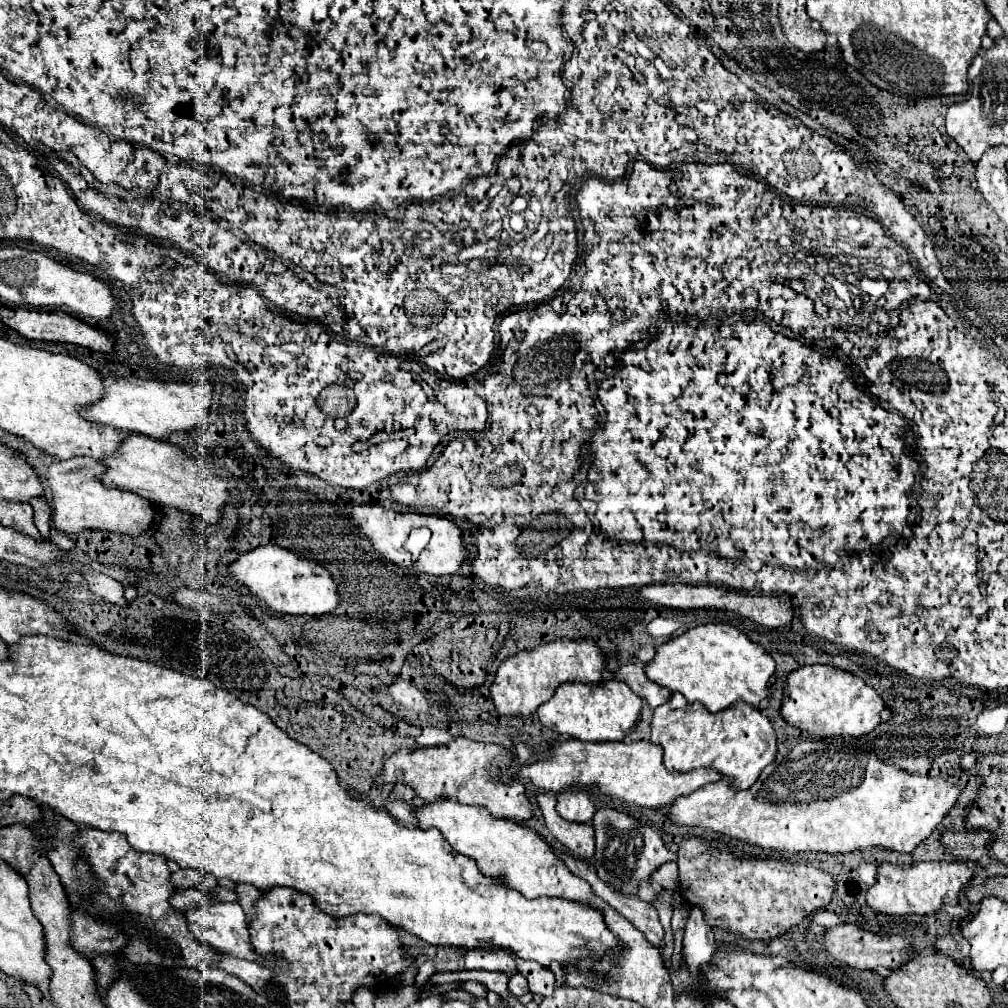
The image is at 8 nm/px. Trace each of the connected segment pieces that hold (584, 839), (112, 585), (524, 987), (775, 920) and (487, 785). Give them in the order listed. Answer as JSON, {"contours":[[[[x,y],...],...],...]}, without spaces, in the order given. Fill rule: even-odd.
{"contours":[[[[540,793],[538,805],[540,805],[544,821],[550,829],[550,833],[556,837],[556,841],[560,841],[570,851],[572,857],[584,859],[584,861],[592,859],[592,855],[594,855],[594,829],[592,829],[592,825],[576,825],[576,823],[564,821],[554,811],[556,797],[550,793],[548,795]]],[[[78,564],[78,566],[83,573],[86,572],[84,578],[92,593],[104,597],[106,601],[110,601],[110,603],[114,603],[114,605],[128,605],[128,601],[124,599],[124,587],[122,587],[118,581],[114,581],[112,577],[106,577],[106,575],[100,573],[100,571],[93,571],[81,564]]],[[[514,973],[514,975],[510,977],[508,989],[510,989],[510,993],[514,993],[516,997],[528,993],[528,981],[526,981],[526,977],[524,977],[522,973]]],[[[700,839],[680,843],[678,869],[678,893],[688,907],[702,909],[710,927],[720,927],[746,939],[770,941],[786,933],[812,911],[828,905],[834,891],[832,877],[812,865],[762,859],[742,861],[728,851],[712,851]]],[[[456,737],[452,743],[448,745],[438,745],[438,747],[416,747],[416,749],[400,749],[396,751],[392,757],[388,757],[384,769],[376,775],[376,783],[404,783],[408,787],[414,789],[416,797],[422,799],[422,803],[430,805],[436,801],[444,801],[444,799],[454,799],[462,805],[480,805],[486,807],[492,817],[506,817],[506,819],[530,819],[532,817],[532,805],[524,793],[524,785],[522,783],[500,783],[496,777],[496,769],[506,769],[512,763],[512,753],[500,745],[492,745],[492,743],[476,743],[470,741],[466,737]]]]}

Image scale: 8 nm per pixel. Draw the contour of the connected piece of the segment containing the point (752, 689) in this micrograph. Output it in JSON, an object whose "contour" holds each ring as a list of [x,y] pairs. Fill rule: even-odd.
{"contour":[[[706,623],[668,639],[656,647],[656,655],[646,663],[646,677],[660,687],[682,693],[686,701],[700,701],[716,713],[736,701],[758,705],[768,695],[768,679],[774,673],[774,659],[768,657],[742,631],[722,623]]]}

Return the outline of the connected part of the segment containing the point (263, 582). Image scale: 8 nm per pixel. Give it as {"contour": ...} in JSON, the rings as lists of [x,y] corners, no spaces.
{"contour":[[[264,545],[242,553],[236,561],[228,565],[228,575],[248,587],[250,593],[262,599],[274,613],[324,615],[340,603],[332,575],[318,561],[298,557],[278,545]]]}

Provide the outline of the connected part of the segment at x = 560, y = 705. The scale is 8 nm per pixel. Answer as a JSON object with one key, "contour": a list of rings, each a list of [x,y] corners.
{"contour":[[[610,679],[594,685],[584,683],[564,683],[552,699],[538,707],[538,719],[548,729],[574,737],[580,741],[620,741],[628,735],[628,731],[636,725],[640,717],[642,699],[630,691],[630,687],[622,681]]]}

